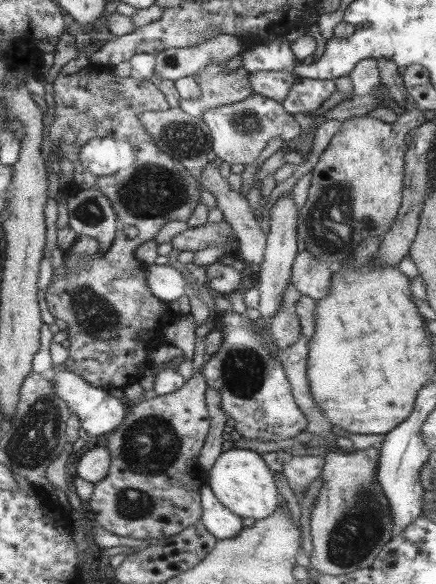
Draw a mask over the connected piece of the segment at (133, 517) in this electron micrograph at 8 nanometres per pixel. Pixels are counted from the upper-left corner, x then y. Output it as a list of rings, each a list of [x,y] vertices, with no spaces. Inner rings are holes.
[[[202,372],[194,373],[190,379],[185,381],[185,385],[177,391],[167,394],[166,396],[156,396],[148,401],[136,403],[136,405],[128,408],[124,422],[119,428],[108,435],[105,448],[111,453],[111,463],[109,471],[103,480],[97,481],[94,486],[93,493],[85,505],[89,521],[99,523],[106,531],[110,531],[118,537],[131,537],[132,539],[156,539],[161,540],[175,533],[182,532],[184,528],[195,523],[200,519],[200,467],[198,467],[199,457],[201,452],[200,447],[203,447],[204,439],[207,439],[208,433],[208,415],[207,407],[204,407],[204,391],[206,391],[206,379]]]

